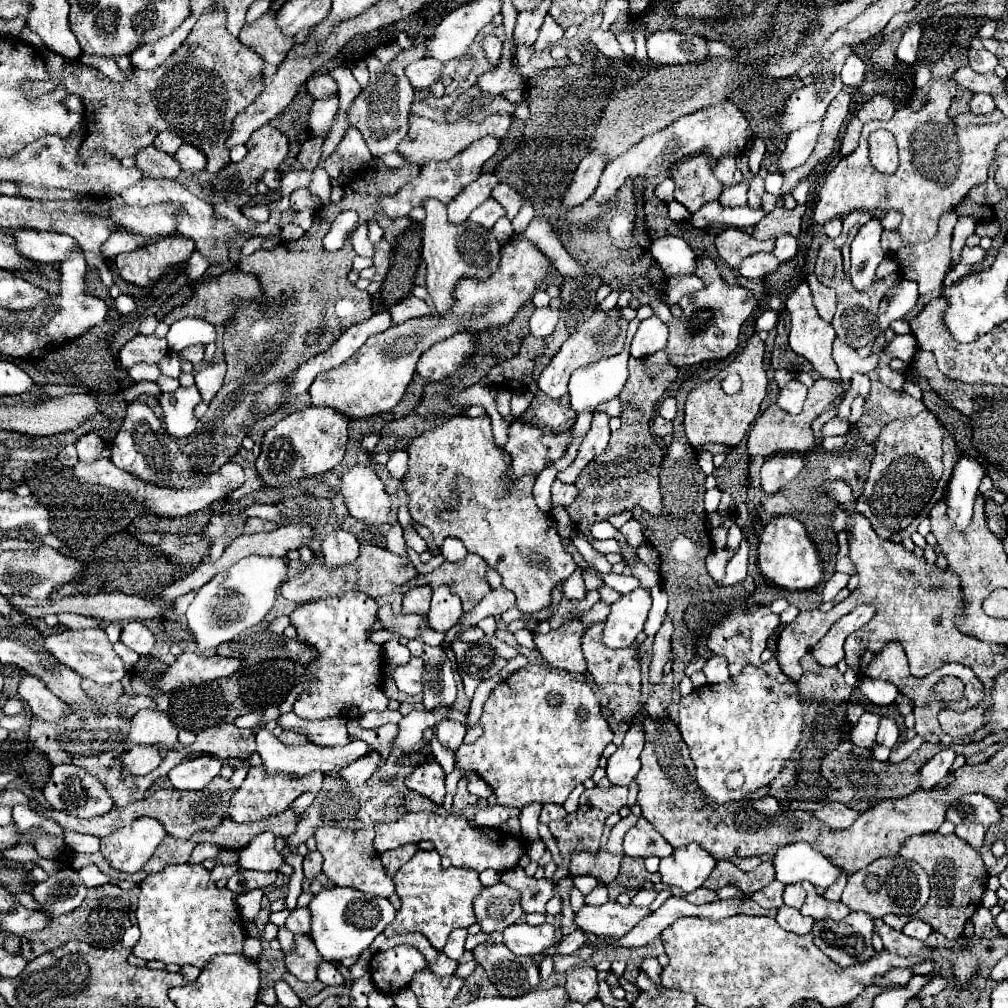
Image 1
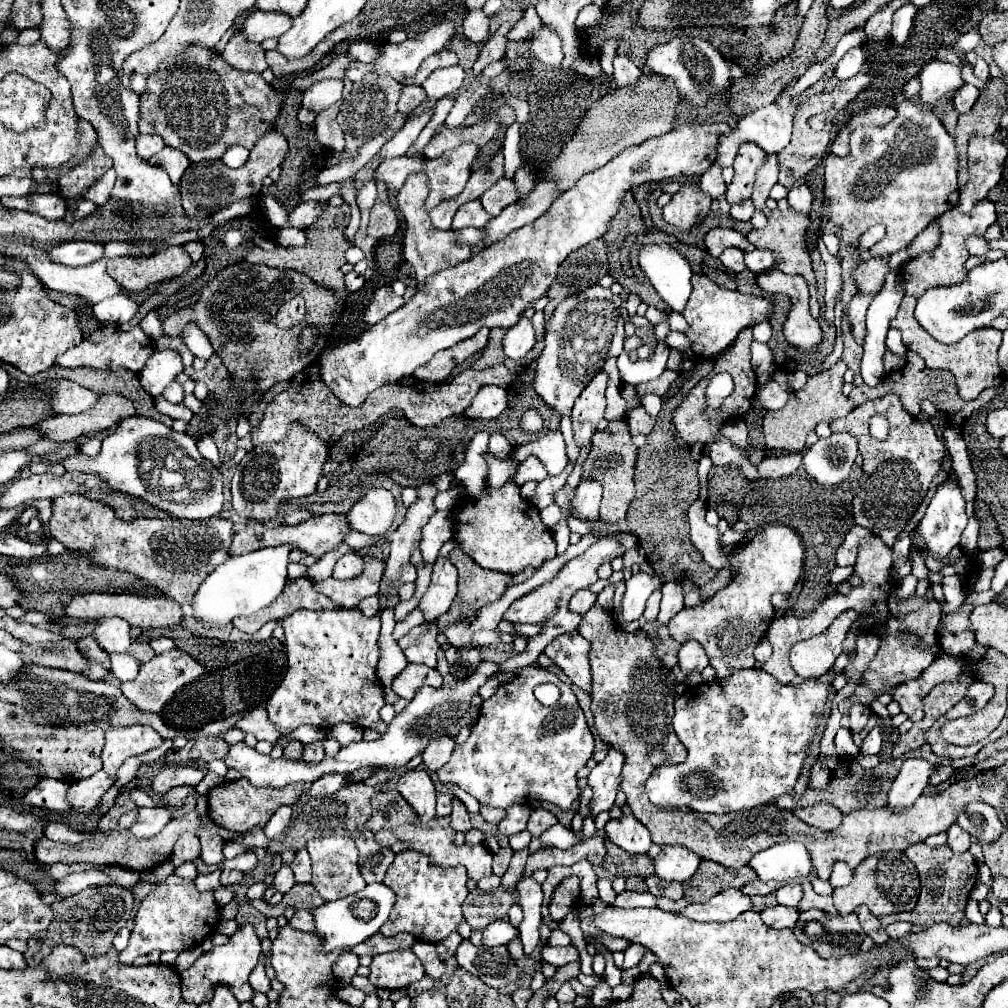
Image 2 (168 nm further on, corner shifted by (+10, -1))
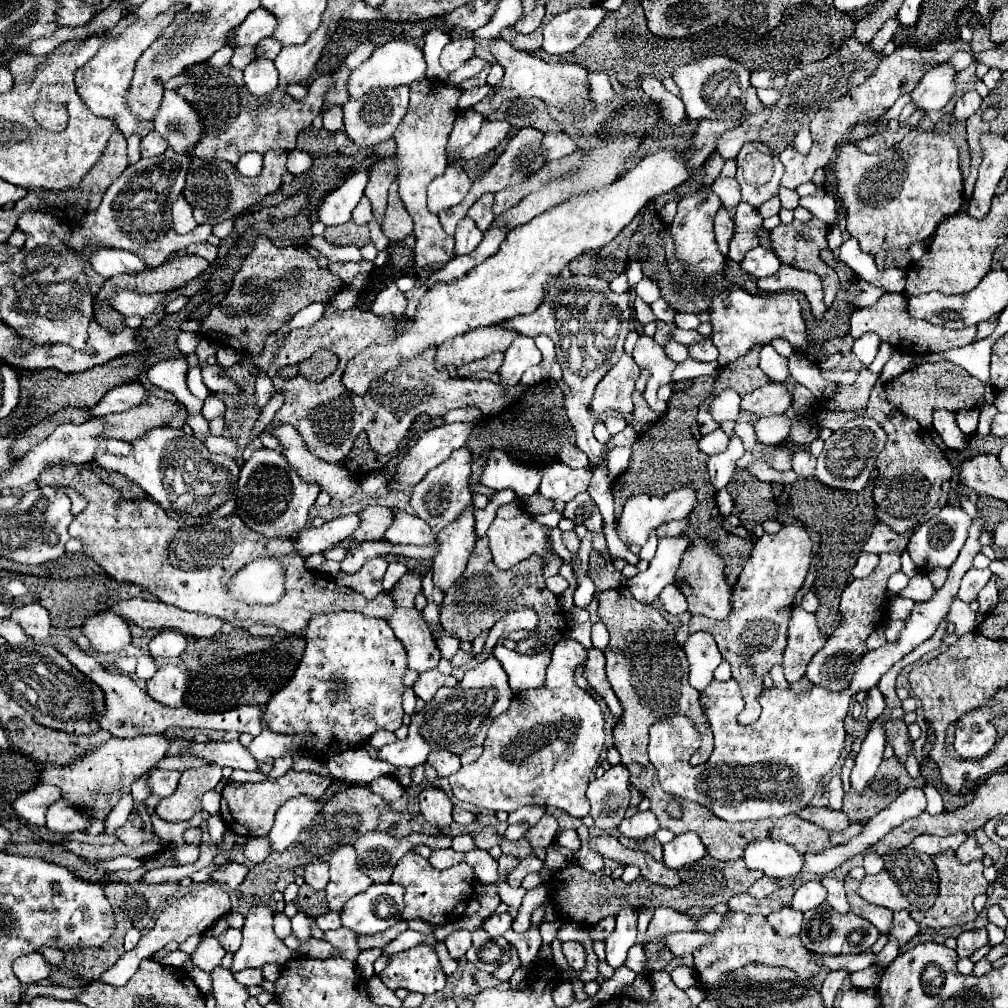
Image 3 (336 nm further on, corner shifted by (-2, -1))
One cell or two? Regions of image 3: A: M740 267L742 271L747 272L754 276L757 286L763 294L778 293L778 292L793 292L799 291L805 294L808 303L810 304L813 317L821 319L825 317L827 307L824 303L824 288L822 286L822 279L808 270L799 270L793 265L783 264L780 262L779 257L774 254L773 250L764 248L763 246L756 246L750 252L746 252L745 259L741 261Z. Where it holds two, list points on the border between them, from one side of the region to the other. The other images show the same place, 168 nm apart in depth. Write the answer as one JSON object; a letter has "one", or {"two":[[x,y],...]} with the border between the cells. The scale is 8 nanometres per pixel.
{"A":{"two":[[781,262],[778,269],[772,275],[756,279]]}}

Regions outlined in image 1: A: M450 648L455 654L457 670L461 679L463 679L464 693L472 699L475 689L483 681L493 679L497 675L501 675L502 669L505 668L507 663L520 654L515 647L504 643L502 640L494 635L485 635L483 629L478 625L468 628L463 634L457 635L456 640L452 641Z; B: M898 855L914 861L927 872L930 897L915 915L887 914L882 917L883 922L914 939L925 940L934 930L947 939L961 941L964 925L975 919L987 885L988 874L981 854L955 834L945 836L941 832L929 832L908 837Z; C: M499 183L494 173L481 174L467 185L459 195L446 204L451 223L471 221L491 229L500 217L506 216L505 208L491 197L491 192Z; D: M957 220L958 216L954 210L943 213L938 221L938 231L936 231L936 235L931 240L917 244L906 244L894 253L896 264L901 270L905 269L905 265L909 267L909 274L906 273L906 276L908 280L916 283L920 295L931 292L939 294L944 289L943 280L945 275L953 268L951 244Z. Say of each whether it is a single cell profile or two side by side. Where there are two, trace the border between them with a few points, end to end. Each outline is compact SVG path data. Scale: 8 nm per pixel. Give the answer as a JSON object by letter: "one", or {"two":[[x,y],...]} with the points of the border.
{"A":{"two":[[484,636],[473,642],[456,640]]},"B":{"two":[[934,929],[923,920],[912,919],[902,930]]},"C":{"two":[[490,197],[479,204],[468,215],[469,219]]},"D":"one"}

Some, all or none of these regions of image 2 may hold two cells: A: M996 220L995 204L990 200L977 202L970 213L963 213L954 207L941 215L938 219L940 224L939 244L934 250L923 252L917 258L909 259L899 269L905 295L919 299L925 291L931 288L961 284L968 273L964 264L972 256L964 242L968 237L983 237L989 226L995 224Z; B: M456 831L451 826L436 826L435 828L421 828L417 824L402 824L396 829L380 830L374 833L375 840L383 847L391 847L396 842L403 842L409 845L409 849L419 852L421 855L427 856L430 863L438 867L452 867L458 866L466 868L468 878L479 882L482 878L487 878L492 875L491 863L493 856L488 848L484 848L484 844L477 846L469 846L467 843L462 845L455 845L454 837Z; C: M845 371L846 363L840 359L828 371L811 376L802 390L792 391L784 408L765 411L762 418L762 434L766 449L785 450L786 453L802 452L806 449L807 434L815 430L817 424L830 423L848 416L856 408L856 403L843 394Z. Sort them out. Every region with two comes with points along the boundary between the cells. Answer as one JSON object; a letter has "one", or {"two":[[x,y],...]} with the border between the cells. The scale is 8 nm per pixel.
{"A":"one","B":"one","C":"one"}

